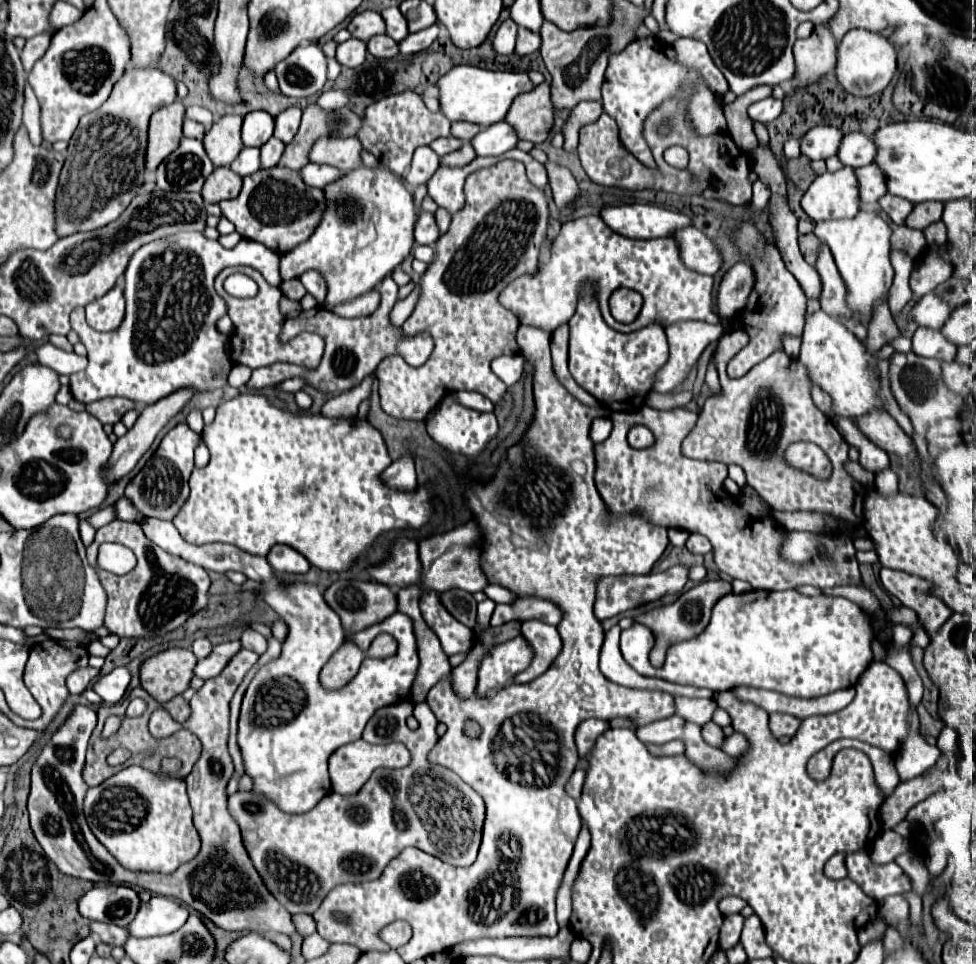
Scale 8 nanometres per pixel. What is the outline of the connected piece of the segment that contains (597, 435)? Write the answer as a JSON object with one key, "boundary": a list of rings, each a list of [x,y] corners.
{"boundary":[[[595,418],[591,424],[590,428],[590,437],[595,444],[599,444],[599,442],[603,442],[606,440],[612,430],[612,421],[610,418]]]}

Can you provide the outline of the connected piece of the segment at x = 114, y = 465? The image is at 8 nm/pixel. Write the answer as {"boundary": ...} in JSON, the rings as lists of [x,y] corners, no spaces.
{"boundary":[[[183,388],[183,390],[177,390],[177,392],[169,394],[167,398],[161,398],[159,402],[155,402],[155,404],[151,404],[151,406],[145,406],[145,408],[141,410],[141,414],[139,414],[135,426],[133,426],[123,438],[119,438],[119,440],[115,442],[111,460],[109,460],[107,466],[105,466],[107,476],[109,476],[111,480],[119,480],[121,476],[129,474],[129,472],[135,468],[135,464],[139,462],[139,458],[151,448],[151,444],[153,444],[155,436],[159,434],[159,430],[161,430],[175,414],[179,414],[179,412],[183,410],[183,406],[193,398],[193,394],[195,394],[193,388]]]}

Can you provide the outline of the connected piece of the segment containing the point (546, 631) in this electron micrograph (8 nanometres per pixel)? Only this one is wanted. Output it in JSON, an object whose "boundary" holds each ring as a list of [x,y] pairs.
{"boundary":[[[525,620],[521,626],[521,634],[533,646],[535,658],[533,658],[533,664],[525,672],[521,672],[519,676],[513,678],[513,682],[531,682],[537,676],[541,676],[543,672],[547,672],[547,668],[559,656],[563,642],[561,642],[557,628],[547,622],[541,622],[541,620]]]}

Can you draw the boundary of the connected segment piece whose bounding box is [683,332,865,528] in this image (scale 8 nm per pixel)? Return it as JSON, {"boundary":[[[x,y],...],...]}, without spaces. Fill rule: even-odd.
{"boundary":[[[729,332],[719,340],[713,360],[719,372],[721,394],[713,394],[705,400],[697,426],[683,442],[683,454],[697,460],[717,460],[741,466],[747,476],[747,484],[757,490],[771,510],[821,512],[845,522],[847,526],[861,526],[865,486],[845,470],[845,464],[849,462],[849,444],[837,432],[833,422],[813,404],[813,380],[807,374],[807,368],[803,368],[797,358],[787,356],[785,350],[777,350],[743,378],[731,380],[725,368],[733,354],[745,348],[747,342],[749,336],[745,332]],[[799,440],[819,444],[829,456],[833,472],[827,480],[789,466],[785,450],[789,444]]]}

